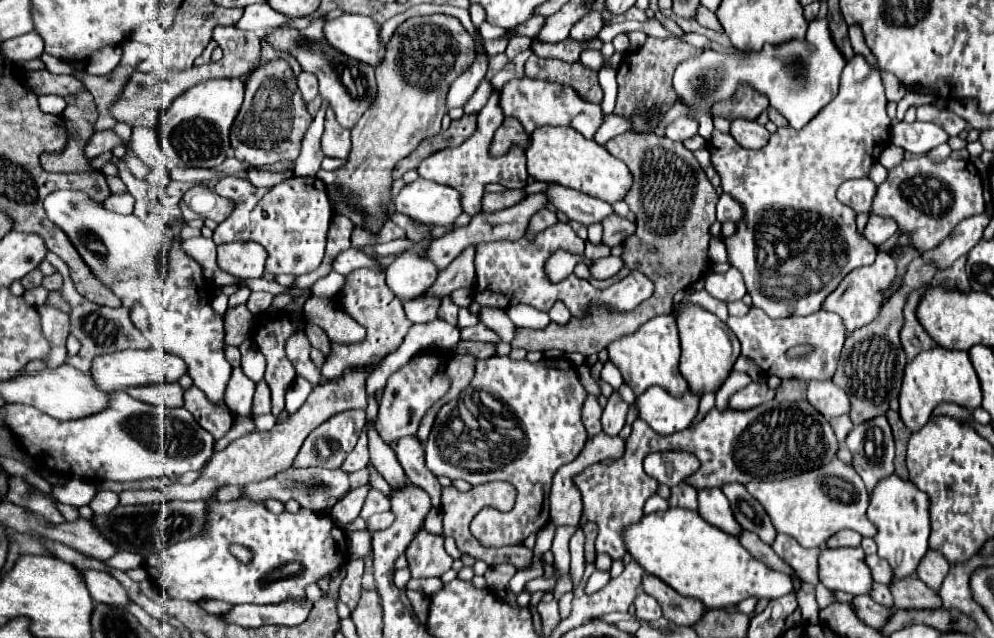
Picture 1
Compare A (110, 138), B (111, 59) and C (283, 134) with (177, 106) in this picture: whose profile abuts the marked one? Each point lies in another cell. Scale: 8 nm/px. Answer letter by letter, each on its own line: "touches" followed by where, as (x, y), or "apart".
A: apart
B: apart
C: touches (236, 115)

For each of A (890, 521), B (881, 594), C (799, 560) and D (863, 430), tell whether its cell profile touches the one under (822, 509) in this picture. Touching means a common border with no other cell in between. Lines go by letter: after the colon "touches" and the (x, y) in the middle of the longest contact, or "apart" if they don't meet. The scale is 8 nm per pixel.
A: touches (868, 519)
B: apart
C: touches (798, 541)
D: touches (860, 478)

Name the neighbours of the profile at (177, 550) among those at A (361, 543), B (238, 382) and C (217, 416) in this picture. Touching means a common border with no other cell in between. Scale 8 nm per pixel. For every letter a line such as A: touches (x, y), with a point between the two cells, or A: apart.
A: touches (346, 547)
B: apart
C: apart

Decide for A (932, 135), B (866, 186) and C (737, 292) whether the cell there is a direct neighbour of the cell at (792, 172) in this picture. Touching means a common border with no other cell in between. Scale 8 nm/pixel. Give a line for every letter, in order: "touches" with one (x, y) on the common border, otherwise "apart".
A: touches (889, 134)
B: touches (842, 202)
C: touches (741, 275)

